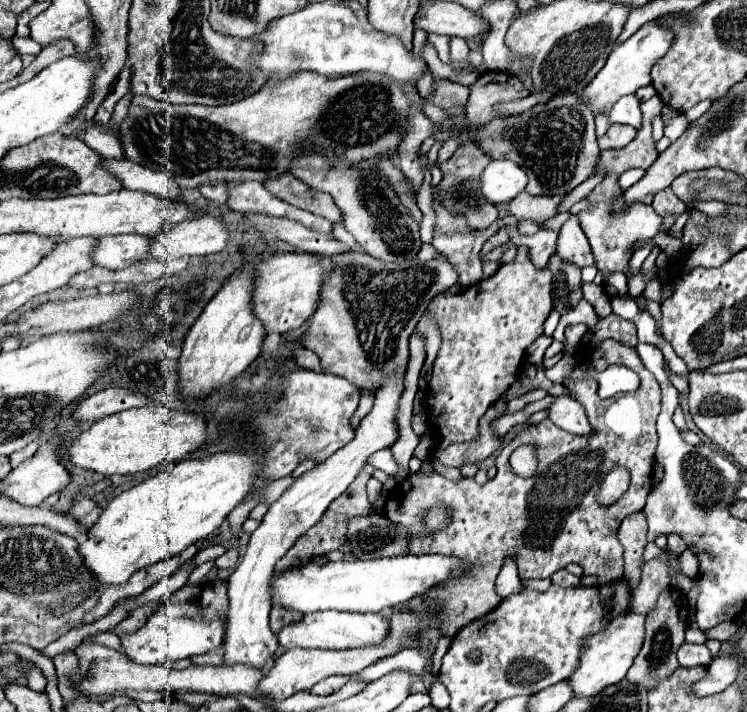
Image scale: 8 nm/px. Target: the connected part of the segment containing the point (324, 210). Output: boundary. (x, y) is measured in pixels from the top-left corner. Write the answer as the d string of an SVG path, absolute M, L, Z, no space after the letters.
M291 174L279 176L277 180L265 180L265 188L279 200L289 202L291 206L297 206L297 208L307 210L317 216L323 216L333 224L343 220L341 210L335 206L333 198L329 194L305 188L305 184Z

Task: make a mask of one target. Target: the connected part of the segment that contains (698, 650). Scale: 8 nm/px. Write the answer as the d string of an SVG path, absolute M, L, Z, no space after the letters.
M685 642L677 650L677 660L681 666L709 666L711 664L711 652L705 644L689 644Z

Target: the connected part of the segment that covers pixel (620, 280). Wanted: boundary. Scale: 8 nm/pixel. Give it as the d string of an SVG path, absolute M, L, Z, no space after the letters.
M621 272L613 273L607 278L605 284L606 285L611 284L612 286L615 286L618 291L618 295L621 298L625 298L625 299L629 298L627 279L625 274Z

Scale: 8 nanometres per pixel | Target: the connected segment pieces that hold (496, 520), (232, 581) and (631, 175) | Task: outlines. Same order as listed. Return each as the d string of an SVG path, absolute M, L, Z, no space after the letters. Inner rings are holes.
M605 340L597 348L591 348L589 354L585 354L585 360L591 364L597 372L603 372L611 364L623 364L631 368L633 372L639 374L641 386L635 392L629 394L619 394L607 400L601 400L597 396L597 380L595 378L583 378L565 384L573 398L579 400L589 416L593 436L573 436L567 432L561 432L551 420L543 420L535 426L525 428L517 438L501 450L497 456L497 476L489 479L487 484L479 486L474 478L463 478L461 482L451 482L443 478L441 474L433 470L409 474L409 478L401 484L397 484L389 496L383 514L393 522L401 524L409 530L409 554L443 554L443 556L457 556L465 568L453 576L449 576L449 582L437 584L431 592L425 594L425 608L435 608L437 620L439 620L439 632L441 636L453 638L463 626L469 622L485 616L487 612L495 610L501 602L501 598L495 592L495 578L501 572L501 566L505 558L513 558L519 568L519 578L529 580L529 578L551 578L557 570L565 568L567 564L575 562L583 566L585 574L591 574L597 578L597 584L611 584L615 580L621 580L623 576L623 546L617 540L617 528L621 520L633 512L641 512L645 508L645 500L651 492L651 474L653 474L653 458L655 458L655 448L657 448L657 432L655 432L655 420L661 410L661 388L657 380L653 380L653 374L645 370L641 364L641 358L637 356L635 348L615 344L613 340ZM523 444L533 444L535 454L539 460L537 472L531 478L519 478L511 470L509 456L515 452L515 448ZM613 466L625 466L631 472L631 486L627 494L613 506L599 506L595 496L599 492L599 482L603 476L613 468ZM437 502L447 502L453 508L453 522L449 524L447 530L435 532L431 536L423 536L423 514L435 506Z
M387 376L383 382L383 388L375 394L375 406L373 410L363 418L361 426L355 430L355 438L341 450L337 450L325 464L315 466L307 474L299 476L295 484L275 502L271 504L269 512L265 514L261 526L251 534L247 552L241 560L241 564L235 568L235 572L229 578L229 616L227 616L227 634L225 634L225 666L245 664L251 668L263 670L269 662L269 658L277 652L277 636L269 628L269 576L273 574L275 562L285 556L285 552L303 536L313 524L319 522L319 518L325 514L329 504L339 498L347 486L355 480L357 472L363 468L365 460L381 450L389 448L397 440L397 410L399 410L399 398L403 394L403 376Z
M640 168L629 169L618 178L618 184L622 190L626 190L638 182L645 175L645 172Z

